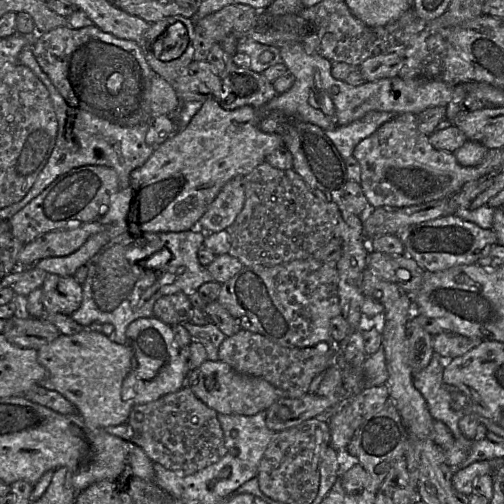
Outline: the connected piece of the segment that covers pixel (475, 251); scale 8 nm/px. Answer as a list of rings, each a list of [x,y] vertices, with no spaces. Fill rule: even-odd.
[[[457,215],[442,216],[401,228],[395,234],[403,243],[405,255],[427,271],[441,271],[458,265],[476,264],[491,246],[498,243],[492,229],[483,229]]]

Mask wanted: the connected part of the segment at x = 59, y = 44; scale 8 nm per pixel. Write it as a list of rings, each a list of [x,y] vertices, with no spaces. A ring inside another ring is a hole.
[[[94,25],[78,29],[61,26],[46,33],[36,33],[31,50],[42,70],[70,106],[119,126],[150,123],[153,117],[150,108],[151,82],[155,74],[145,59],[140,43],[117,38]]]

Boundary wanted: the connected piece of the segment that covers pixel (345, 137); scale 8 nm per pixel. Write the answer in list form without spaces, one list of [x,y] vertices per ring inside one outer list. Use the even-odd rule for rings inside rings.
[[[371,111],[362,119],[325,131],[344,160],[353,155],[355,146],[395,116],[393,112]]]

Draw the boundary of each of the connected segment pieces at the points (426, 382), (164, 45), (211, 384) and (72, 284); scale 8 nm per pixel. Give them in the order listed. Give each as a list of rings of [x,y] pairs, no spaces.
[[[433,355],[428,366],[414,374],[412,379],[414,387],[425,399],[432,418],[444,423],[455,440],[460,441],[465,437],[458,428],[458,422],[465,414],[451,408],[450,392],[457,388],[445,385],[442,380],[442,372],[448,360],[451,359]]]
[[[177,21],[170,25],[155,40],[153,44],[154,55],[162,61],[174,61],[185,52],[189,44],[189,36],[184,23]]]
[[[206,360],[201,366],[189,372],[186,386],[209,408],[220,414],[255,415],[266,411],[273,403],[283,397],[283,393],[266,380],[259,377],[241,375],[228,364]]]
[[[48,273],[41,290],[45,313],[70,316],[81,305],[82,285],[72,276]]]

